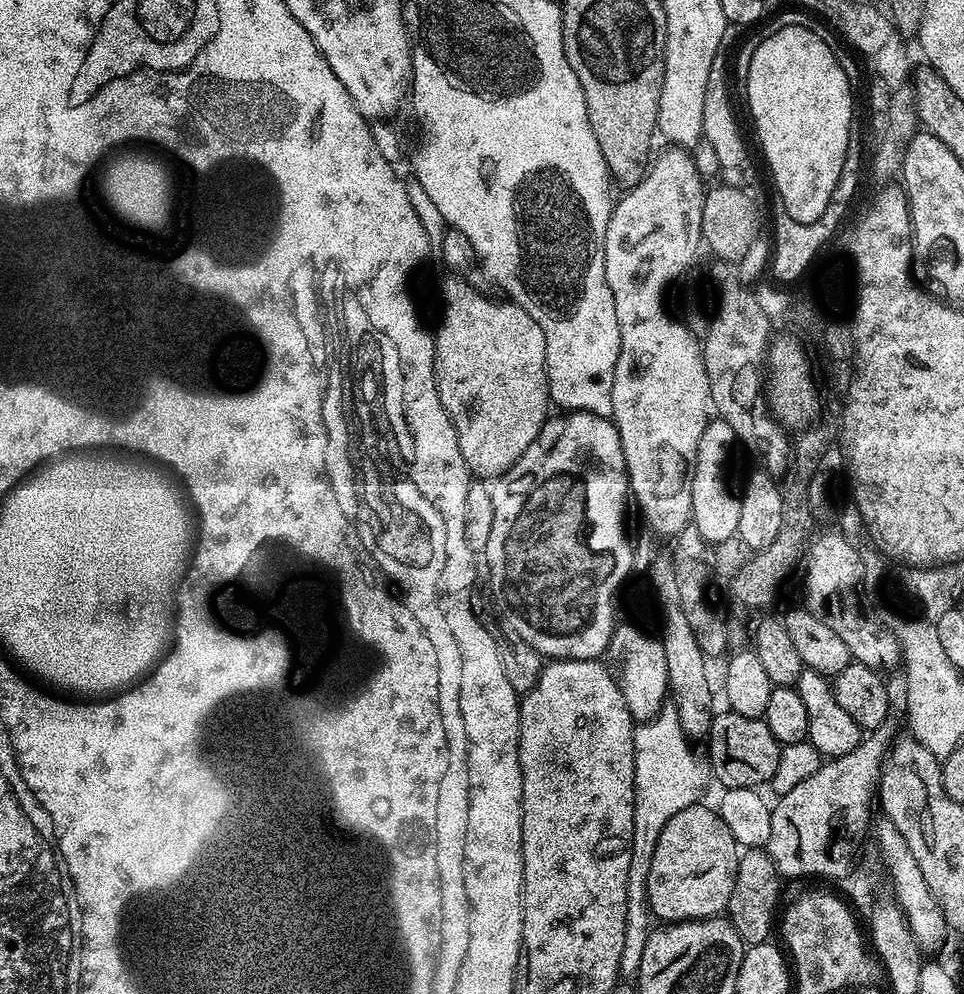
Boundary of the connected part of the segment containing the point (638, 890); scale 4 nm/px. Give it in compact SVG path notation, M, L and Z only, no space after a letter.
M665 703L657 714L656 719L644 722L632 733L634 742L634 786L636 787L636 805L634 806L634 838L630 850L630 874L626 886L626 942L622 946L621 973L625 977L635 977L640 970L642 950L646 950L648 934L653 927L654 920L648 910L648 891L646 882L650 874L650 858L654 858L654 846L658 846L658 834L662 834L662 826L678 814L678 810L686 810L686 806L697 803L701 799L700 791L704 788L704 772L692 754L689 737L682 730L682 722L678 722L675 703Z

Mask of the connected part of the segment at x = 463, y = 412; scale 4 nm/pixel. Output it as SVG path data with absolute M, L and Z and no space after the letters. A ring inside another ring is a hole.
M448 274L448 277L440 284L440 296L444 299L444 313L440 316L440 325L434 328L436 341L436 385L438 394L442 398L442 406L446 414L452 420L452 430L459 434L459 449L462 450L462 458L467 464L469 473L477 479L495 480L512 468L514 462L529 448L531 442L540 433L541 427L548 419L551 399L547 380L546 366L546 338L543 337L542 328L538 322L530 318L526 311L520 309L511 302L491 300L482 294L478 294L474 287L467 284L464 278L456 274ZM472 352L480 352L480 360L472 360Z

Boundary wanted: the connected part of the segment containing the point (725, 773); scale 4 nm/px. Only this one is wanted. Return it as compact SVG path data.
M731 709L717 711L712 718L711 730L706 740L712 770L720 788L744 789L761 787L769 783L778 766L781 745L770 733L764 720L746 718Z

